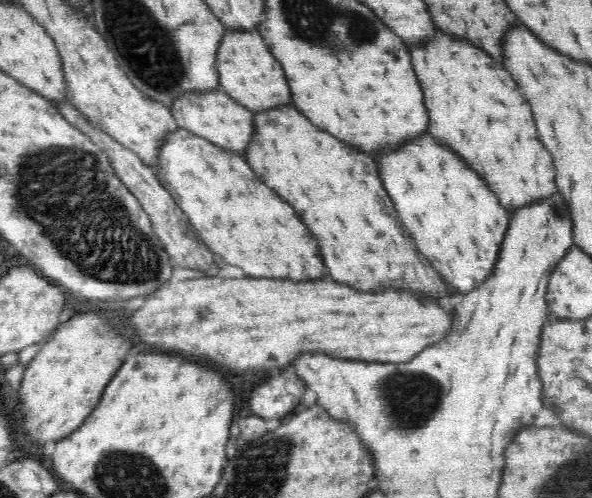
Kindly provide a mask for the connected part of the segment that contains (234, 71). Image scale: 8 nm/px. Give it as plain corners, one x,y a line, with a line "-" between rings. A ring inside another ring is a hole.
226,33
219,51
219,75
224,92
239,105
254,114
263,111
277,111
281,107
293,105
293,93
287,83
283,65
271,55
259,33

